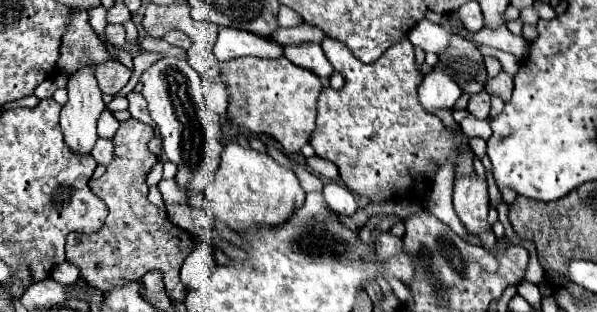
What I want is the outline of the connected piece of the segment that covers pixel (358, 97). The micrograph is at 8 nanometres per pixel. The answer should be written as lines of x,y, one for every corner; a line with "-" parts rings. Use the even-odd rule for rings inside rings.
325,38
321,42
321,48
335,70
339,70
345,78
345,86
341,90
333,90
331,86
321,90
319,102
317,102
317,128
311,134
309,144
315,148
315,154
321,158
331,160
337,164
339,174
349,190
373,198
379,196
379,200
389,200
393,196
403,196
409,192
423,192
429,184
427,172
433,168
429,166
435,162
435,166
447,162
449,158
455,158
455,174
473,174
473,152
471,148
465,148
463,154
457,154
457,146
463,140
461,132
451,132
443,126
443,122
437,122
433,114
427,114
417,104
417,86
423,80
423,72
415,64
415,52
413,44
403,38
397,44
393,44
377,62
363,64
357,60
351,50
341,44
339,40

